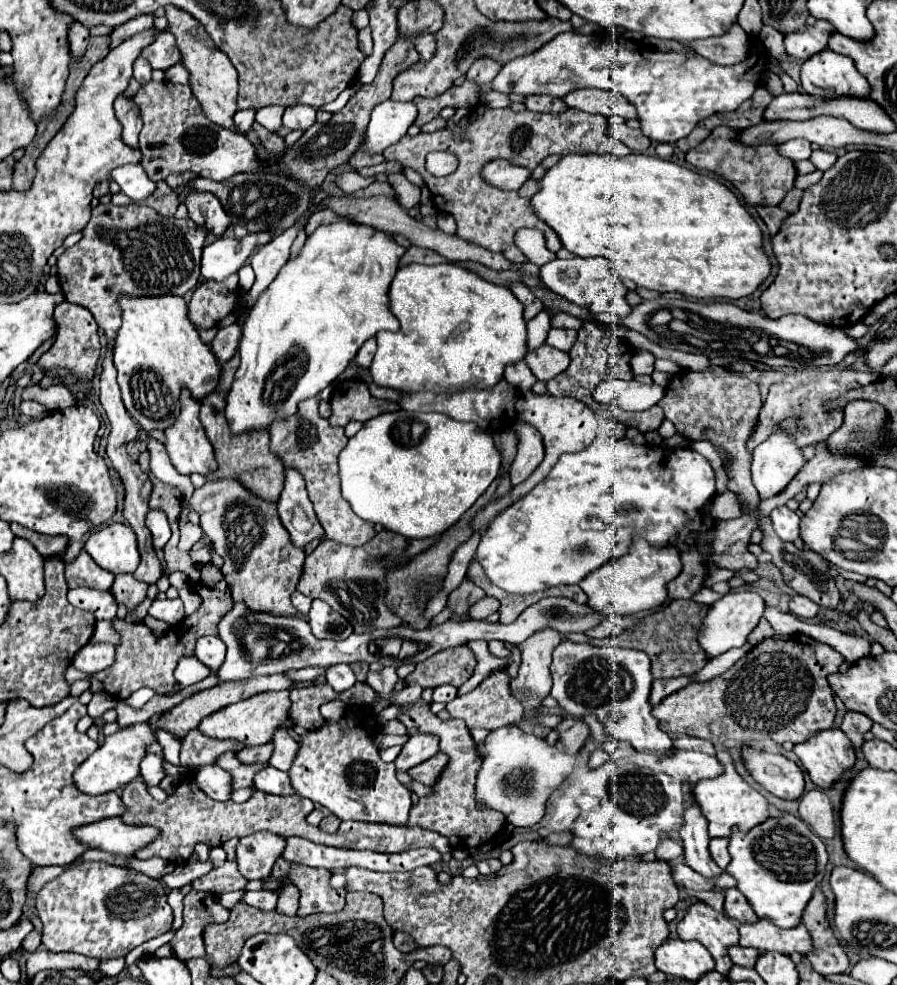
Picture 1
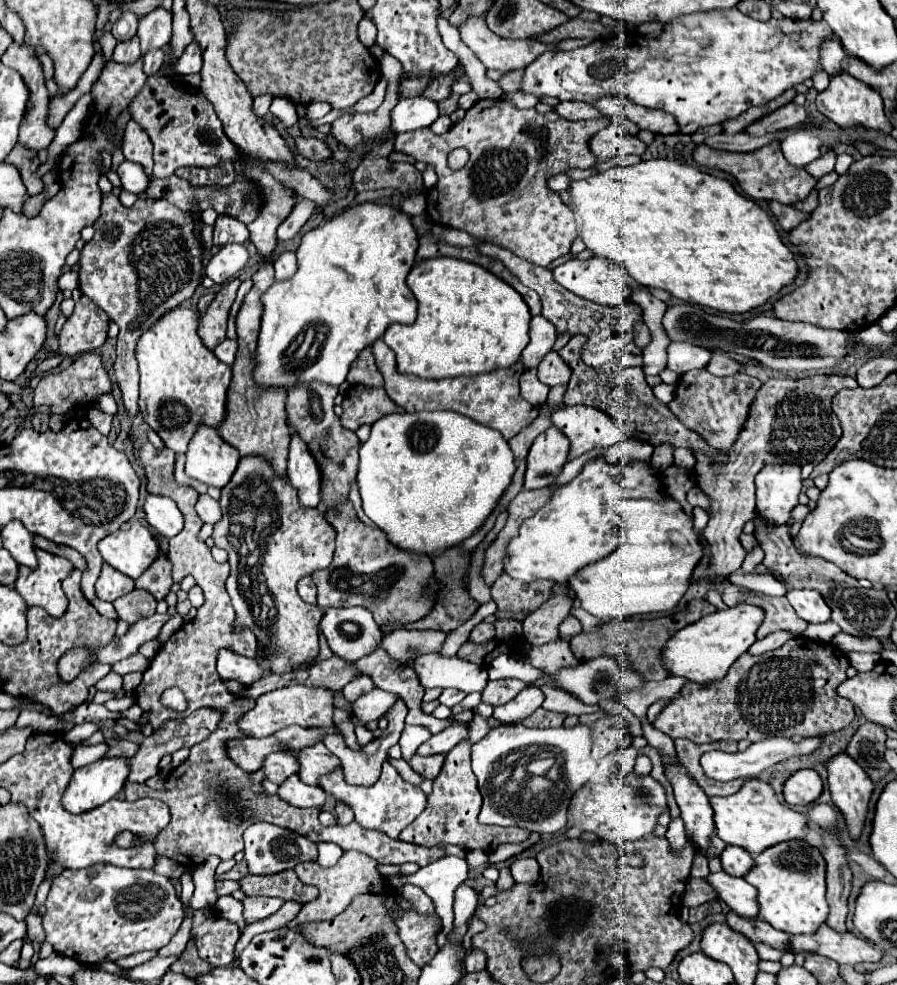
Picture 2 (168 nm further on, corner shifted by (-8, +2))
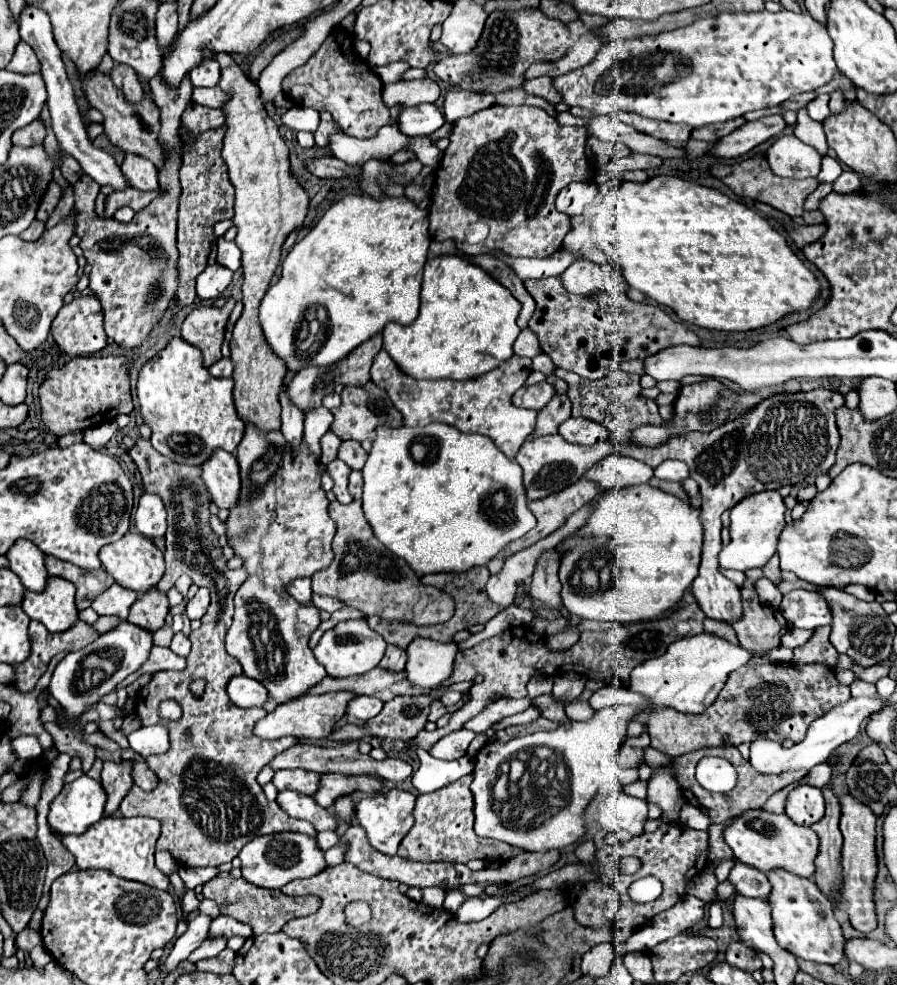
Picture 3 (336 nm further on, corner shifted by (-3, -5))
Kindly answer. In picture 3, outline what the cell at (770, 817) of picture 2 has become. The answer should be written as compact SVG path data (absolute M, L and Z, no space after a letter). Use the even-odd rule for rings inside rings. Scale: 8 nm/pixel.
M749 809L741 815L729 819L729 825L723 831L725 843L733 849L737 861L751 865L759 871L769 869L789 869L791 873L797 873L801 877L811 877L815 871L813 859L817 857L819 841L817 833L811 827L803 827L793 823L785 813L769 813L765 809Z

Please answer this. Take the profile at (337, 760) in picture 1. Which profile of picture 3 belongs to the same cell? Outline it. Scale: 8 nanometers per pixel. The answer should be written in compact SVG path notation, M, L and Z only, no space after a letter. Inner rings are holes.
M389 789L387 793L377 793L373 797L365 797L357 803L357 821L367 831L367 839L371 847L385 855L395 855L401 839L413 827L413 807L417 797L409 791Z

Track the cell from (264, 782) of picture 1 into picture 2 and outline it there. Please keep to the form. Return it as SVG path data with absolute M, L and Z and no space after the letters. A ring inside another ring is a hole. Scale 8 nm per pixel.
M290 776L284 784L280 784L278 796L296 808L322 808L326 802L326 792L318 786L308 786L300 782L298 776Z

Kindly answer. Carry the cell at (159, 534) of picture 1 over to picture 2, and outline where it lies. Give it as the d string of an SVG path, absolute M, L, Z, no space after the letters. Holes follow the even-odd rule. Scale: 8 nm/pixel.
M148 494L144 502L144 512L146 512L146 522L162 536L174 538L178 532L182 532L184 520L182 512L178 510L176 502L166 498L166 496L154 496Z

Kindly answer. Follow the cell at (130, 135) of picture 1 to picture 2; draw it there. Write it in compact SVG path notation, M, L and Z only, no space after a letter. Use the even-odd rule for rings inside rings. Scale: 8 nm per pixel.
M134 120L128 122L126 126L126 134L122 140L122 152L126 160L140 164L144 172L152 176L152 142L148 134L134 124Z

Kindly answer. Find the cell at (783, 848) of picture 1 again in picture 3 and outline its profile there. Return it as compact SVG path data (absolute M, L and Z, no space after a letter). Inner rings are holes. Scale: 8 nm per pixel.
M773 869L767 873L771 883L771 893L767 895L767 903L771 905L773 917L773 935L777 943L793 953L795 957L837 965L843 959L843 933L841 925L833 917L833 903L819 891L813 879L797 877L785 869Z

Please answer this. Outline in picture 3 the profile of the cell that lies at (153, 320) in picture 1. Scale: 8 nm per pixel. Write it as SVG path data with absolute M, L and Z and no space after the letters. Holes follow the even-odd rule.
M171 337L171 341L155 355L151 357L139 371L137 377L137 399L139 399L139 413L145 425L151 427L151 443L153 447L173 459L181 465L201 465L205 457L213 449L225 449L235 451L245 427L241 425L237 411L233 409L233 379L217 379L213 377L207 367L203 365L203 355L181 337Z

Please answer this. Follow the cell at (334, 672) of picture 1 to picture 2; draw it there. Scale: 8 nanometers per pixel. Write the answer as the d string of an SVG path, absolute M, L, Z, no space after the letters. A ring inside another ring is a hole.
M360 676L360 678L352 680L350 684L346 684L344 690L342 690L342 694L344 694L344 698L346 698L350 704L354 704L360 696L368 694L368 692L374 690L374 688L376 688L376 684L372 682L370 676Z

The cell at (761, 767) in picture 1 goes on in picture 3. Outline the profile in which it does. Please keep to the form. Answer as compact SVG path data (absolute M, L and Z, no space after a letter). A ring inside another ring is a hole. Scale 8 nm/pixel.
M811 785L795 787L787 797L785 813L797 825L813 825L813 823L817 823L825 815L825 803L823 803L821 789L811 787Z

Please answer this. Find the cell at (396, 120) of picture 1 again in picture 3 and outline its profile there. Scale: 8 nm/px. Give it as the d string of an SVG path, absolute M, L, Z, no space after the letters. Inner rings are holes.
M421 103L415 107L405 107L399 115L399 129L409 135L431 135L445 123L445 117L433 103Z

